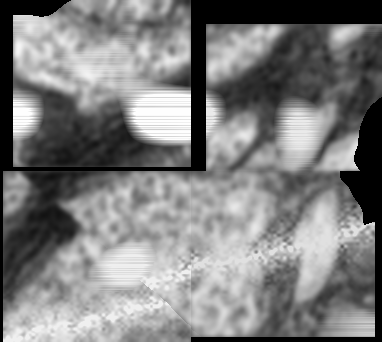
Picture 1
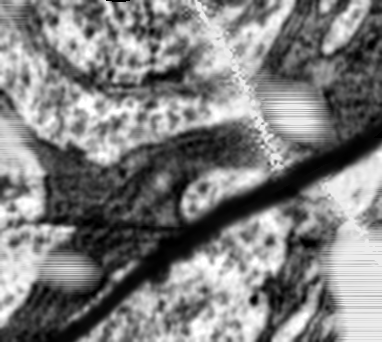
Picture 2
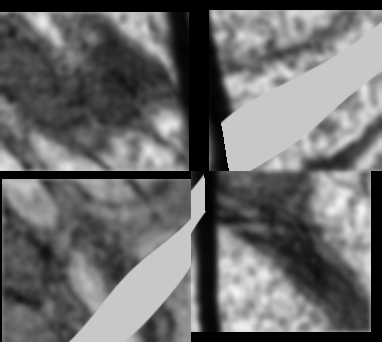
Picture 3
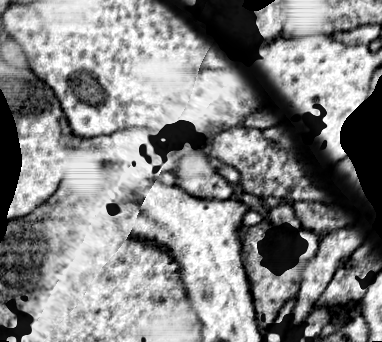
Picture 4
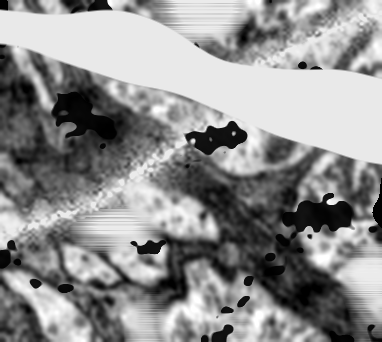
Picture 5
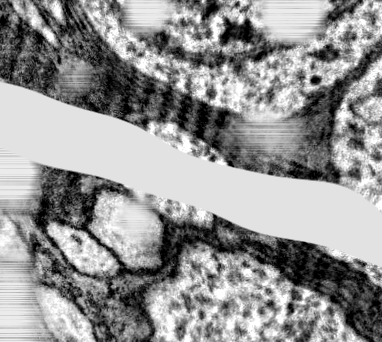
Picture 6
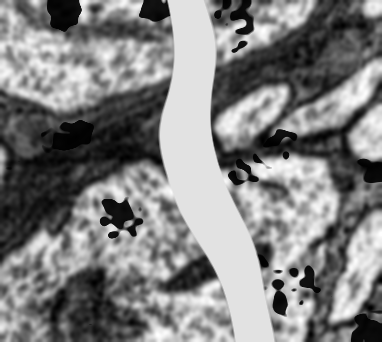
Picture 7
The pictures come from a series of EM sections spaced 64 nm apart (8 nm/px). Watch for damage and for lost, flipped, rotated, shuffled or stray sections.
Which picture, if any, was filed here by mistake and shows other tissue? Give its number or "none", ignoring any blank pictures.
4

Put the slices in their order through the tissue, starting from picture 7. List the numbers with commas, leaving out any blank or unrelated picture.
7, 1, 2, 3, 6, 5

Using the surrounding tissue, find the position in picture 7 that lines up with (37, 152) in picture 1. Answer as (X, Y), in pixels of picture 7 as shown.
(39, 165)

